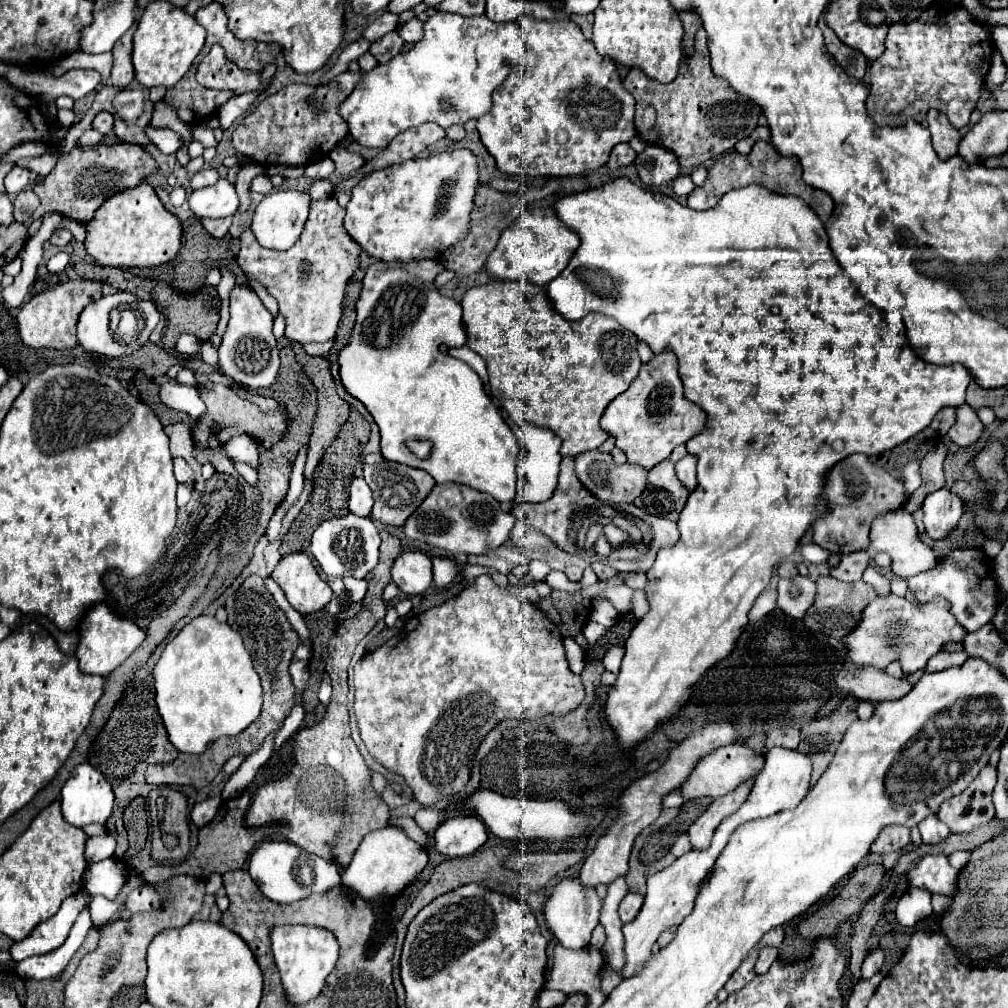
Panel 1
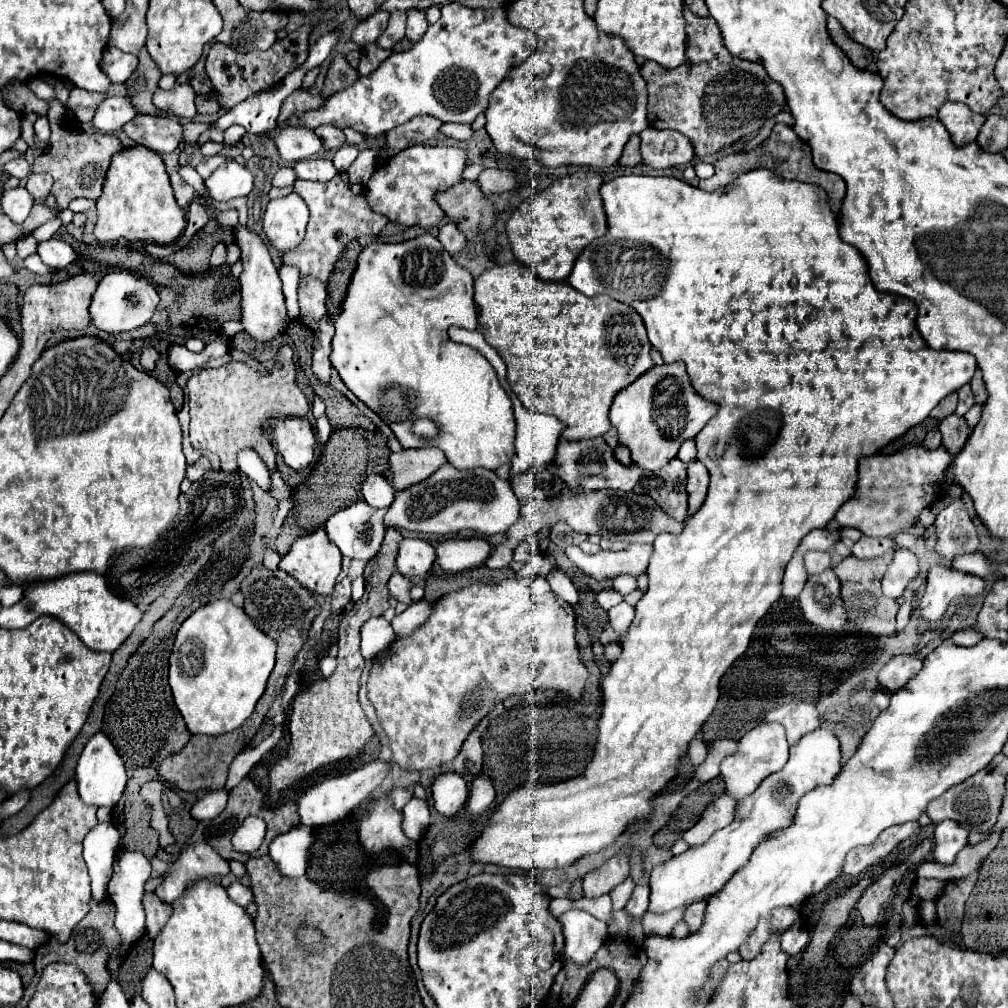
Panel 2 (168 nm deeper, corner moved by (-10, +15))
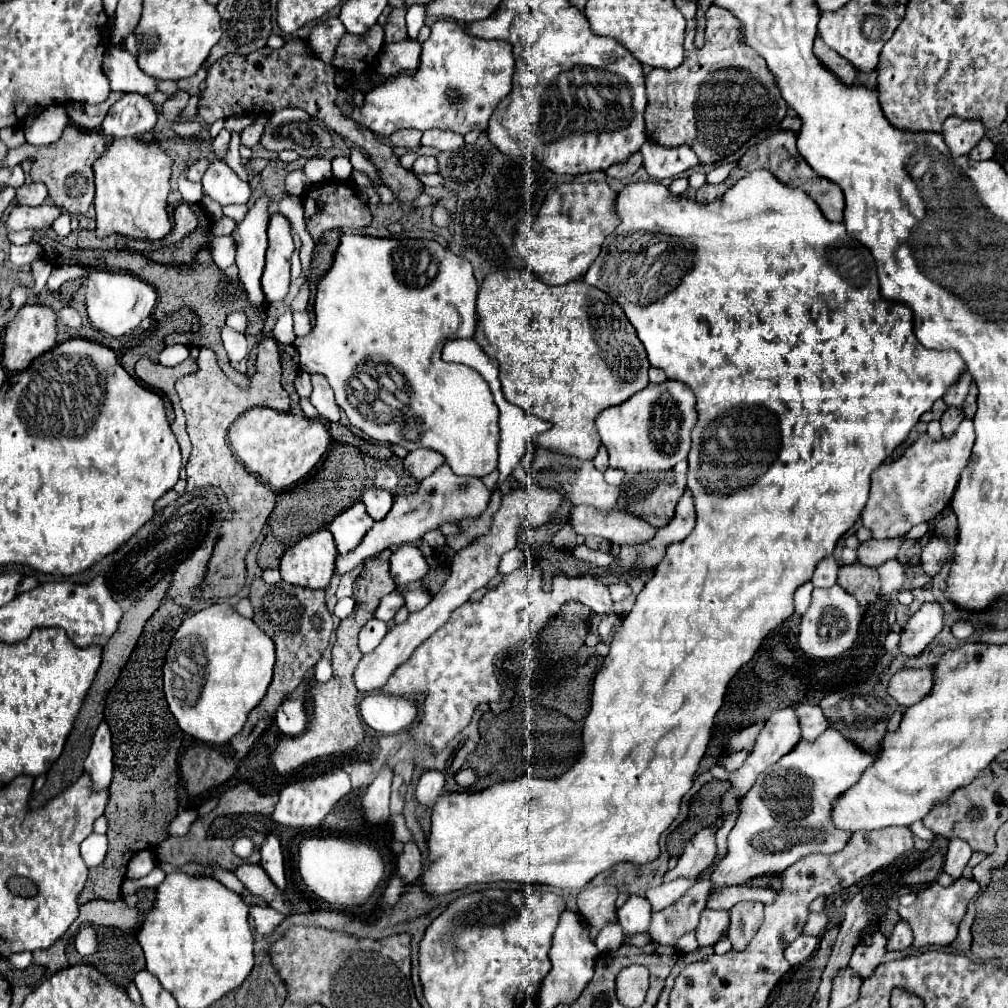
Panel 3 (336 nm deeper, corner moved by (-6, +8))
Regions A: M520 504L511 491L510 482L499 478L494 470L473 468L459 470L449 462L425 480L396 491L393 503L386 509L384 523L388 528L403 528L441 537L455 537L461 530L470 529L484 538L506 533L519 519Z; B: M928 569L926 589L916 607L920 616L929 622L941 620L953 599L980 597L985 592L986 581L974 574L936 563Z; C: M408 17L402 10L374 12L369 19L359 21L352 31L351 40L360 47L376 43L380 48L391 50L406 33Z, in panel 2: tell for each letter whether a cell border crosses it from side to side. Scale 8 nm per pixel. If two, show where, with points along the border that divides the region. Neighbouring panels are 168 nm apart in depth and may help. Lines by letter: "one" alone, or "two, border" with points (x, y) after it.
A: one
B: one
C: two, border (390, 13), (386, 28), (380, 34), (376, 43)

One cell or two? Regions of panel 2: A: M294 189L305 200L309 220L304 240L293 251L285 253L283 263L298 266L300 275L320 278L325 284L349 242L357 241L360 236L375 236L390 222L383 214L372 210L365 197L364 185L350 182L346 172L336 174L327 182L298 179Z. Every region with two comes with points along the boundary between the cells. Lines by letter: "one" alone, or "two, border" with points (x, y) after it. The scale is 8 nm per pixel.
A: one

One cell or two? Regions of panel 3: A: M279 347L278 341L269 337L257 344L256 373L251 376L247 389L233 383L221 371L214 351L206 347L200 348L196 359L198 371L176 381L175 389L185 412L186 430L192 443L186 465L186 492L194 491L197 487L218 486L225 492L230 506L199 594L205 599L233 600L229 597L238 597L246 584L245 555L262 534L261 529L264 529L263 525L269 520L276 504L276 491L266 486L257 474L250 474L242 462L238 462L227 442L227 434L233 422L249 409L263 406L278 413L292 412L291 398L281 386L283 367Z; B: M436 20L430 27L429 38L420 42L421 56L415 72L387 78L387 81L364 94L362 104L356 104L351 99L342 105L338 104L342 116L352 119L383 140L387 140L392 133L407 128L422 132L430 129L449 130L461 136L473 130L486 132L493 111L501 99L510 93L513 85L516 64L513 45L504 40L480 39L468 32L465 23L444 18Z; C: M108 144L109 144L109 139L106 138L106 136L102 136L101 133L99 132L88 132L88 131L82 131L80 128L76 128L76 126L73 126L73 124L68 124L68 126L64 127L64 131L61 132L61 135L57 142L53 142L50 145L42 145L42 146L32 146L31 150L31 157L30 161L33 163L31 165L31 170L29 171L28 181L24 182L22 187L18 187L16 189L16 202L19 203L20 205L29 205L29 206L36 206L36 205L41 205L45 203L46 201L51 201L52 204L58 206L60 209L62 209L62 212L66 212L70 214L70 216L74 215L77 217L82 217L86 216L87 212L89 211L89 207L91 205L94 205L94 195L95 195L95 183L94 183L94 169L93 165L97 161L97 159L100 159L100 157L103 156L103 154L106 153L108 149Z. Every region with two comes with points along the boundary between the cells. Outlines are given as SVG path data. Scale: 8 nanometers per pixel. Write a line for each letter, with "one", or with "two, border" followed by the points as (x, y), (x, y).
A: one
B: one
C: two, border (29, 180), (41, 181), (46, 187), (49, 200)

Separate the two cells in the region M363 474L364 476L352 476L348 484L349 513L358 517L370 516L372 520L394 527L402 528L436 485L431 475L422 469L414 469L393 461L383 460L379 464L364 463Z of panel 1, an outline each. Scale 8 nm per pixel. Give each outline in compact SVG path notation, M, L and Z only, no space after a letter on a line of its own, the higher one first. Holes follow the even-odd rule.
M383 460L379 464L364 463L363 474L367 485L371 488L374 502L370 518L394 527L402 528L436 485L431 475L422 469L414 469L393 461Z
M352 476L350 484L348 484L348 490L349 513L352 513L352 515L358 515L358 517L370 516L374 502L371 488L367 485L364 476Z

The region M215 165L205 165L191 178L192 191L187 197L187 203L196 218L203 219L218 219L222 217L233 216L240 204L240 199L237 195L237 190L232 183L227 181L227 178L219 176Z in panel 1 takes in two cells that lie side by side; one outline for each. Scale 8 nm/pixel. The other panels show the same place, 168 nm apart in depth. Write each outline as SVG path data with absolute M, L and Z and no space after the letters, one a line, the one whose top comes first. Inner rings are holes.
M205 165L191 178L191 188L193 190L203 189L204 187L210 187L217 183L222 177L217 172L215 165Z
M227 178L192 192L187 203L196 218L218 219L233 216L238 211L240 199L235 186Z

